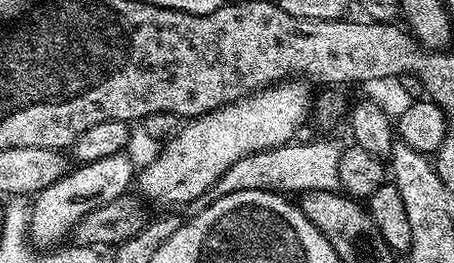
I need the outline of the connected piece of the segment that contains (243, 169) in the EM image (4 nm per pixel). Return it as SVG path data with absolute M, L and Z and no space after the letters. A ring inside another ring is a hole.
M308 140L305 144L293 142L283 144L280 148L267 148L254 154L246 154L246 158L238 158L206 194L198 194L190 203L183 205L182 215L185 220L194 218L206 210L218 198L226 198L226 194L238 194L238 190L266 190L281 194L303 194L314 190L336 192L340 188L338 178L338 162L340 161L341 145L332 140Z

